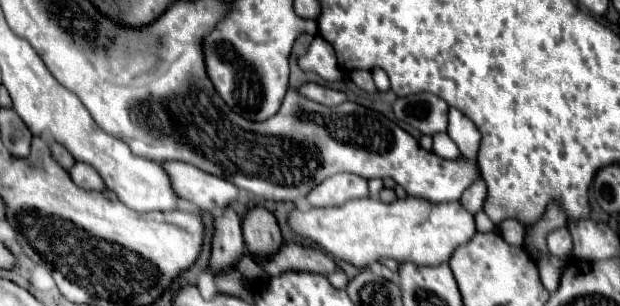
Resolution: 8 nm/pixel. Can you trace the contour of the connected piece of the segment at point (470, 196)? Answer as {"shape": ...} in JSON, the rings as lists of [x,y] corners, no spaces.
{"shape":[[[473,183],[465,195],[461,195],[461,205],[469,211],[469,213],[477,213],[483,209],[483,201],[485,201],[485,193],[487,193],[487,187],[485,183]]]}

